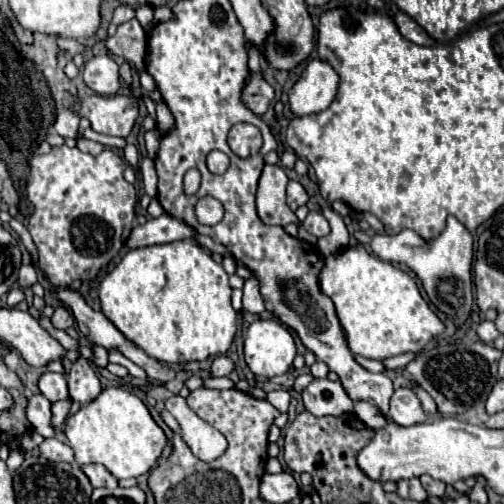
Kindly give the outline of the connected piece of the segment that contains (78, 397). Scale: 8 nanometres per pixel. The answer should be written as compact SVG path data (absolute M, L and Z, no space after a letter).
M80 357L74 365L72 365L72 369L70 369L70 373L68 373L68 391L70 391L70 399L72 401L78 401L80 405L86 405L86 403L90 403L92 399L96 399L98 395L100 395L100 381L98 381L98 377L96 377L96 373L94 373L94 369L90 367L90 363L84 359L84 357Z

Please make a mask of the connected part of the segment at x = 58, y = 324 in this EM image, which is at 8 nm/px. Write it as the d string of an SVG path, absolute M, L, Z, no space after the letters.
M60 305L60 307L54 309L52 325L54 325L56 329L70 329L70 327L74 327L74 317L72 317L72 313L70 313L66 307Z

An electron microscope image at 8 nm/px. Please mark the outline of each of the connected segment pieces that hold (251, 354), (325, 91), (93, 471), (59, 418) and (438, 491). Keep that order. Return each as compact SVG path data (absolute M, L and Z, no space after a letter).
M276 319L254 321L244 337L244 359L254 375L284 375L296 357L296 345L288 329Z
M312 59L306 65L300 81L290 91L290 109L294 115L312 115L324 111L336 97L340 77L322 59Z
M98 463L82 465L82 471L84 471L86 477L90 479L92 487L110 487L110 489L114 489L116 483L118 483L118 481L106 471L104 465L98 465Z
M56 401L56 403L52 403L52 425L54 427L58 427L58 425L62 425L66 421L66 417L70 413L70 407L72 407L70 401Z
M422 475L422 477L420 477L420 483L422 483L422 487L428 491L428 495L432 495L432 497L442 497L442 495L444 495L446 485L440 483L440 481L436 481L436 479L432 479L430 475Z

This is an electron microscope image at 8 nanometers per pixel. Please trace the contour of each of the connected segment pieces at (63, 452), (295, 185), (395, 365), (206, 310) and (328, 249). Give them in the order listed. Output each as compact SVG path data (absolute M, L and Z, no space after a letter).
M44 439L40 445L40 455L46 457L48 461L64 461L64 463L74 463L74 451L60 443L58 439Z
M290 181L290 183L288 183L286 195L288 195L288 207L290 207L292 211L296 211L298 207L302 207L302 205L308 203L308 193L304 191L304 187L302 187L298 181Z
M404 353L404 355L396 355L396 357L388 357L388 359L384 359L382 363L384 363L384 367L386 369L402 369L408 361L412 361L414 359L414 355L412 353Z
M192 239L130 249L98 285L102 313L130 343L164 363L204 361L210 355L222 355L230 349L236 335L236 311L230 303L230 293L224 267Z
M324 207L322 213L328 219L332 231L330 231L328 237L318 239L316 247L324 257L328 257L328 255L340 253L340 251L344 251L348 247L348 231L346 231L346 225L344 225L342 217L336 211L332 211L332 207Z

